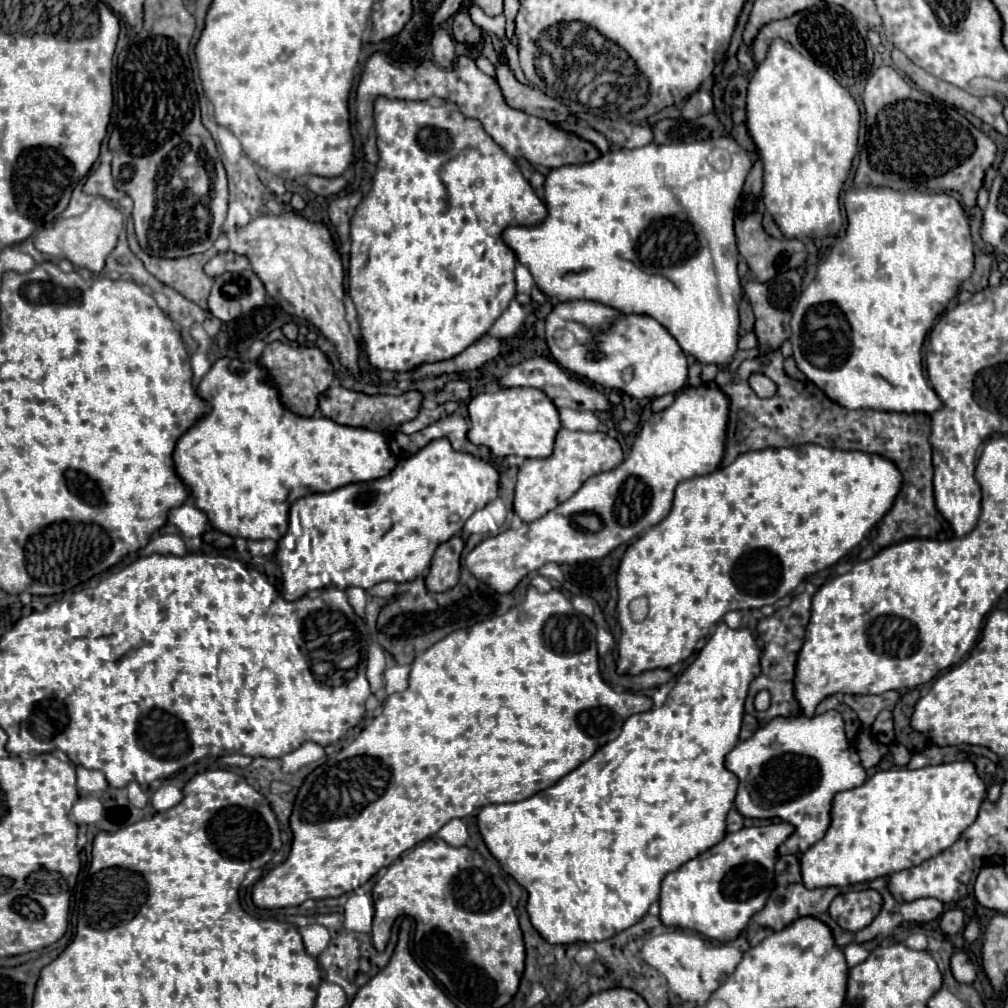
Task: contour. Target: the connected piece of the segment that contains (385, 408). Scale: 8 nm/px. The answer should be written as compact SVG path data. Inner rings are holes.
M333 383L327 393L323 393L319 397L319 409L325 417L333 419L339 425L351 425L351 427L365 427L371 431L381 431L385 429L385 425L393 423L393 425L403 425L411 419L415 419L419 415L423 403L423 393L421 391L407 391L403 395L365 395L365 393L357 393L357 391L349 391L345 387L341 387L339 383Z

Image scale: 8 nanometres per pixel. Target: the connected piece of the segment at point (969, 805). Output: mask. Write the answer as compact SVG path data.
M971 761L943 763L915 771L907 767L877 771L861 787L835 795L831 809L831 825L825 837L801 857L801 873L805 887L845 887L921 865L933 855L939 855L941 851L949 849L961 837L961 831L965 831L965 827L969 827L977 819L977 811L985 799L985 793L987 787L977 775L975 765Z

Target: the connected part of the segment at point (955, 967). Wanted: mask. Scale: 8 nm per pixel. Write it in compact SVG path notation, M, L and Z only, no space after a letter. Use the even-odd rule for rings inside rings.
M955 953L951 957L951 973L953 977L959 981L959 983L965 983L965 985L971 985L977 977L975 973L975 967L973 963L967 959L965 953Z

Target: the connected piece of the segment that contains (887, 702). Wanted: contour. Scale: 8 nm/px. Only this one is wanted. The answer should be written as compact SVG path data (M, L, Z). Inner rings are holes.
M887 691L883 695L845 695L843 697L843 703L849 705L865 725L873 725L875 717L883 709L893 709L897 701L899 701L897 691Z

